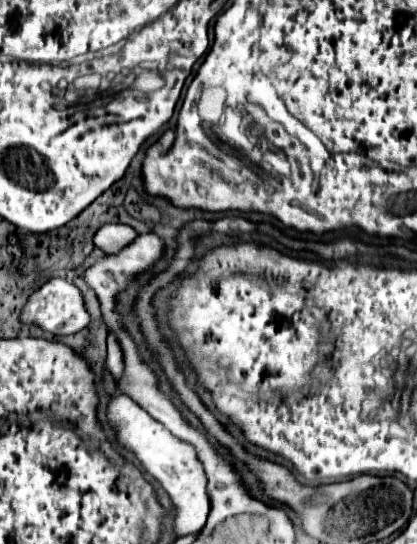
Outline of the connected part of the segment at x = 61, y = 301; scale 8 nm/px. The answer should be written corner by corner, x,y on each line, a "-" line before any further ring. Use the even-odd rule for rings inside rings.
52,278
52,280
46,282
46,286
40,286
28,298
28,302
24,304
24,308
20,312
20,322
36,324
38,328
42,328
46,332
52,332
56,336
68,336
68,334
80,332
90,322
90,316
84,308
80,290
74,284
66,282
64,278

